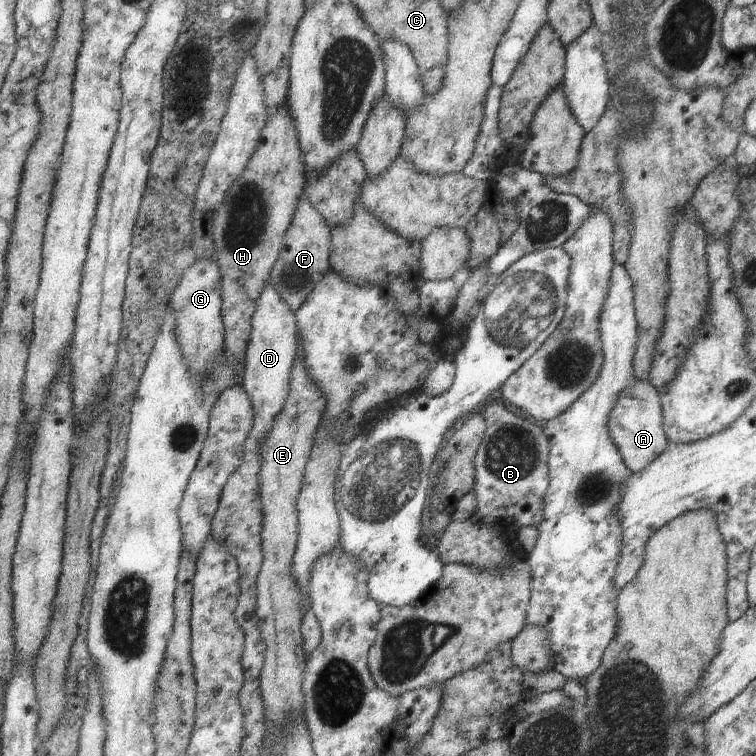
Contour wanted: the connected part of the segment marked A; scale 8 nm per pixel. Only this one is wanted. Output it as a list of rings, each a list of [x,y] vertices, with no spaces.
[[[639,381],[624,391],[608,422],[610,433],[626,465],[633,473],[640,473],[662,455],[671,443],[664,429],[664,410],[660,392],[649,381]]]

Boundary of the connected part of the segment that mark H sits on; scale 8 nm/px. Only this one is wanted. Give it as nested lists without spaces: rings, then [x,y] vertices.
[[[286,103],[278,113],[268,118],[266,128],[262,130],[262,140],[258,149],[251,157],[247,170],[233,185],[226,201],[217,207],[214,220],[213,240],[216,246],[216,263],[222,272],[223,318],[225,325],[225,348],[231,359],[245,361],[250,345],[252,318],[254,317],[258,300],[270,280],[271,271],[279,260],[286,244],[286,232],[294,221],[296,210],[304,197],[306,186],[305,155],[298,137],[298,128],[294,116]]]

